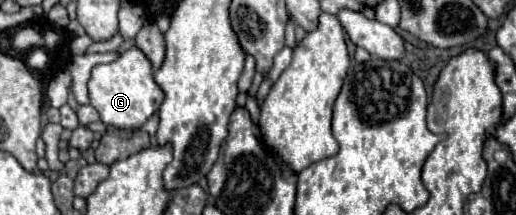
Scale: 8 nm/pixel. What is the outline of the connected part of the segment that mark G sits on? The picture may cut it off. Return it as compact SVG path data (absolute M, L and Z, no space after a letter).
M137 47L127 49L115 61L97 65L89 79L89 97L91 105L99 111L105 125L115 125L119 129L141 127L163 103L165 93L153 79L151 61Z

